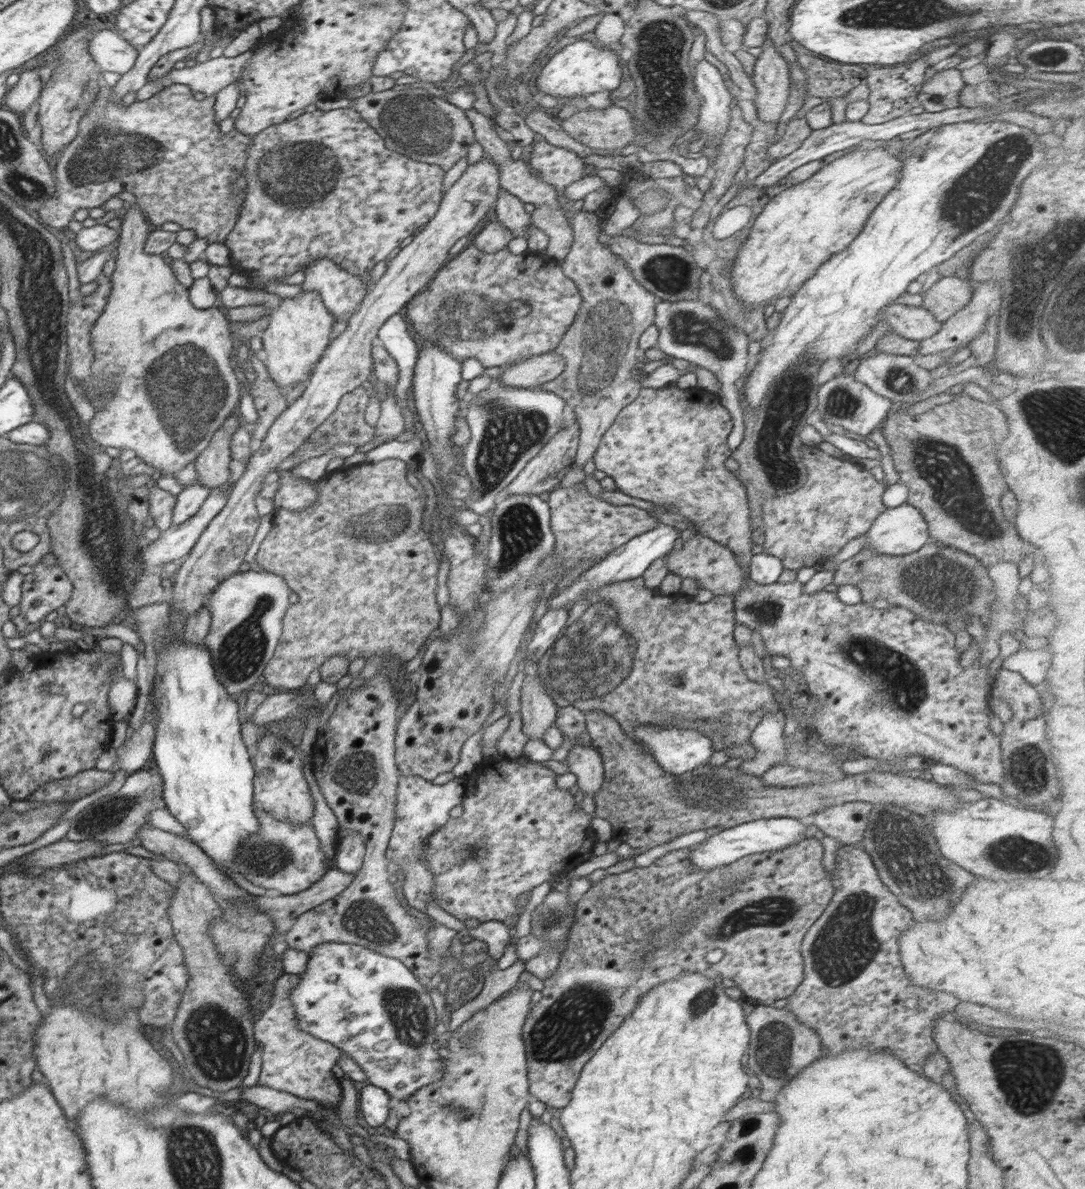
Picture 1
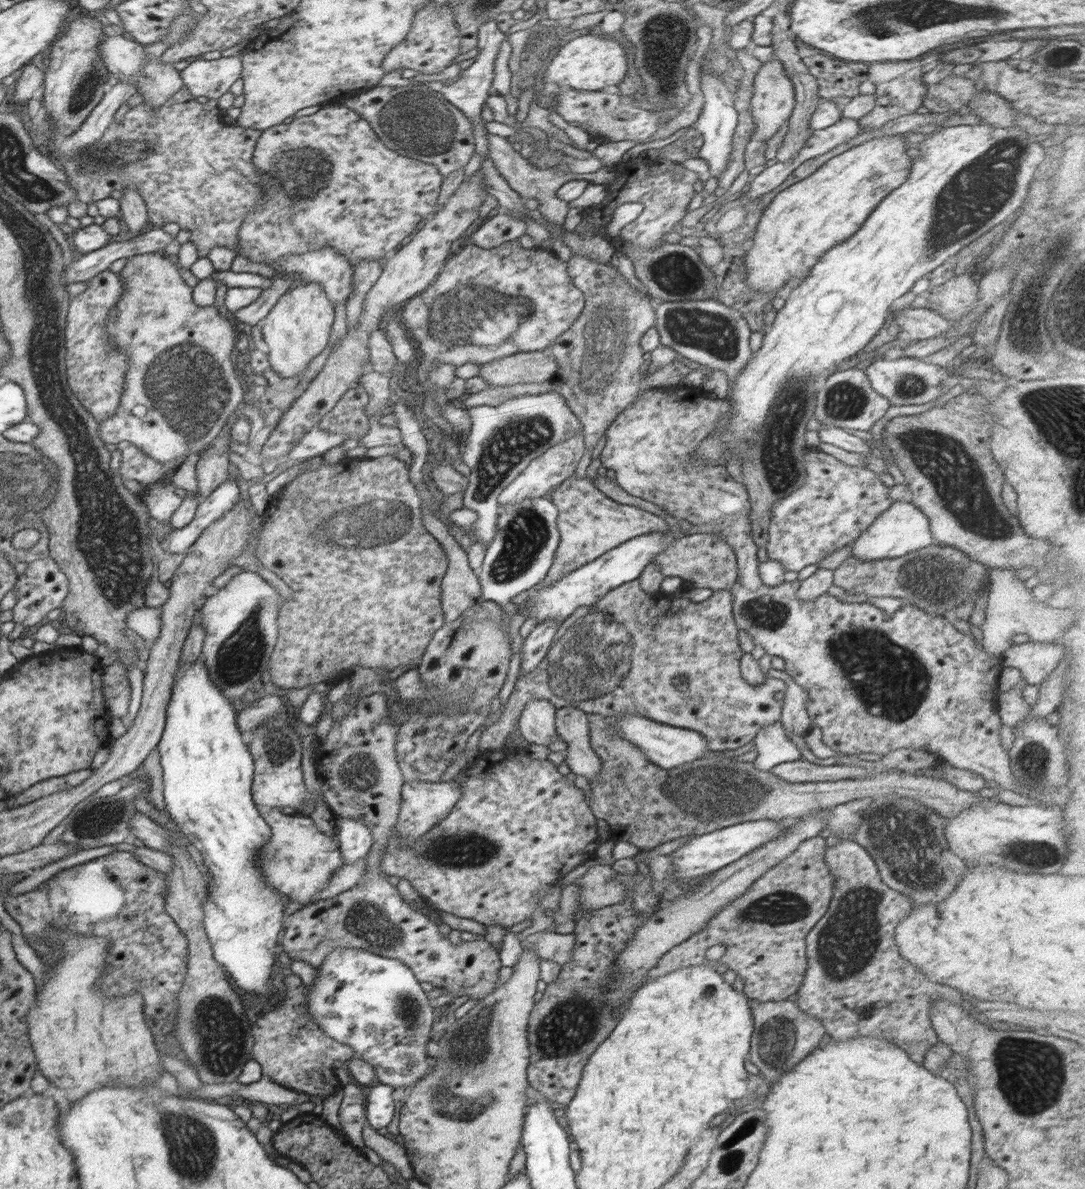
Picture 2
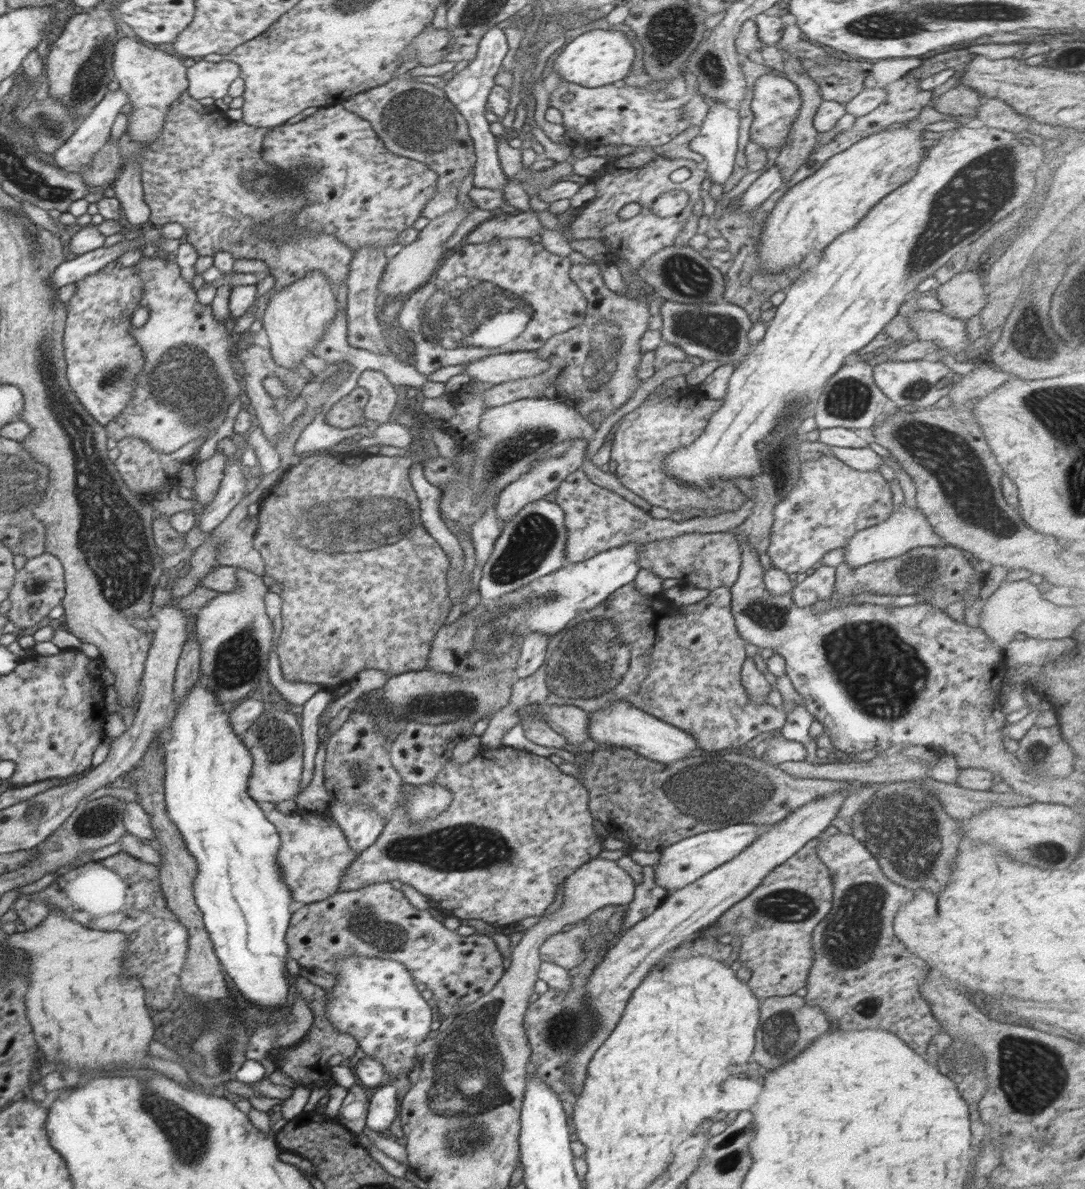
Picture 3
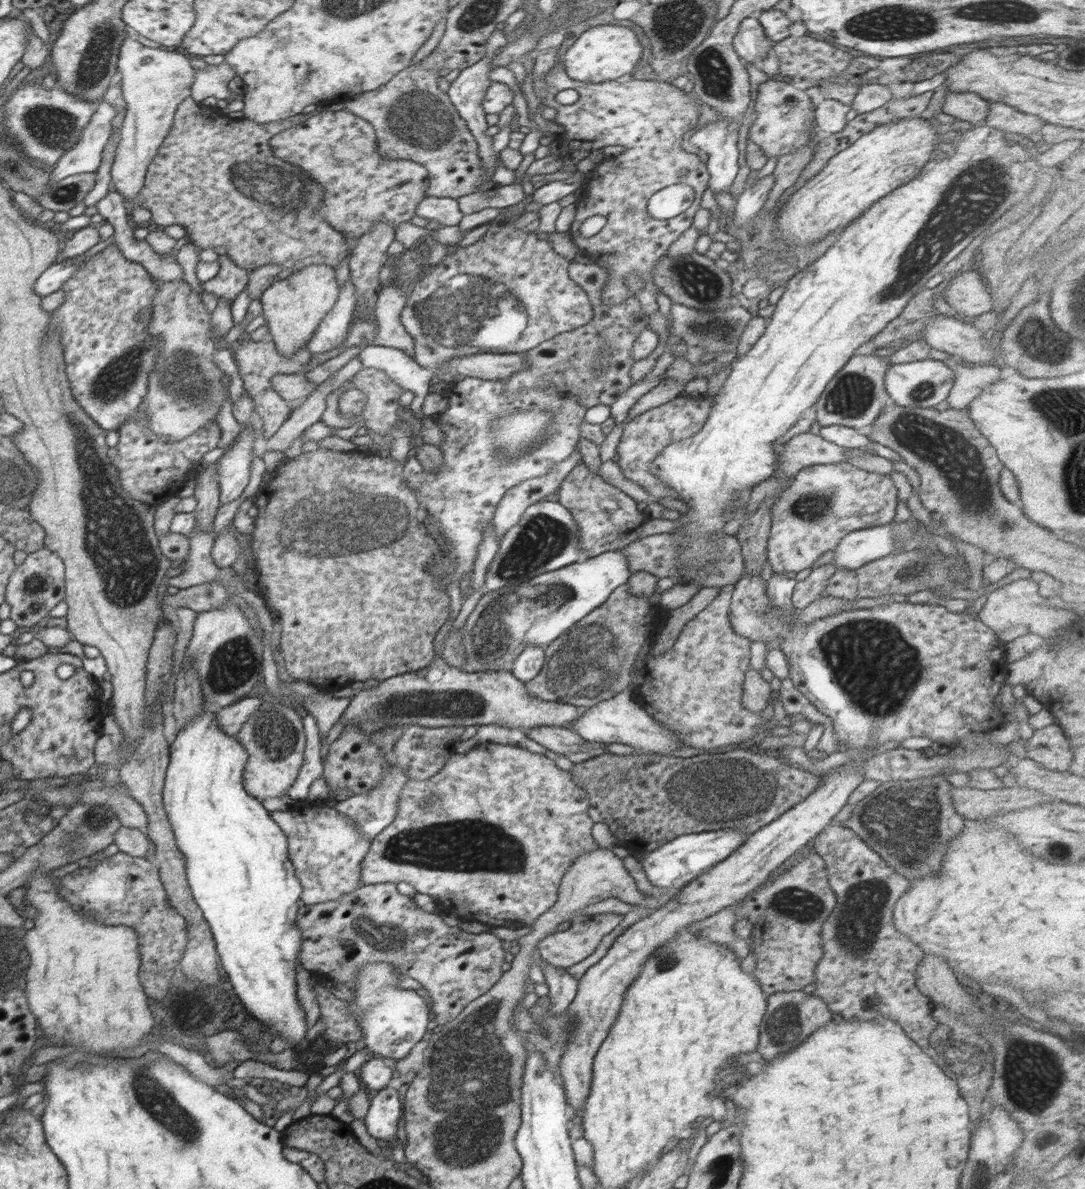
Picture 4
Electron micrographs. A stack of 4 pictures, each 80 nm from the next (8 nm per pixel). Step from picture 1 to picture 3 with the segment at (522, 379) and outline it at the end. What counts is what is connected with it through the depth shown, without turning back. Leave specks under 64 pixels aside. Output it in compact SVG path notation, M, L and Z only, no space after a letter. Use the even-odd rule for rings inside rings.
M520 351L494 354L465 365L465 373L472 379L493 386L542 374L549 367L549 362L543 360L536 351Z

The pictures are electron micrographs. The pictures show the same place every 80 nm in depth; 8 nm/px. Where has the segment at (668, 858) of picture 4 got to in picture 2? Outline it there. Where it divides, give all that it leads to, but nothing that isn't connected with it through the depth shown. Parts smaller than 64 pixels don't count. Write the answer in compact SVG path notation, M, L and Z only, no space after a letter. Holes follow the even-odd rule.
M756 820L734 824L722 829L710 830L708 833L696 834L690 842L679 846L671 855L676 869L672 869L676 879L681 883L698 877L704 877L740 860L755 848L775 840L786 832L795 823L795 820Z

